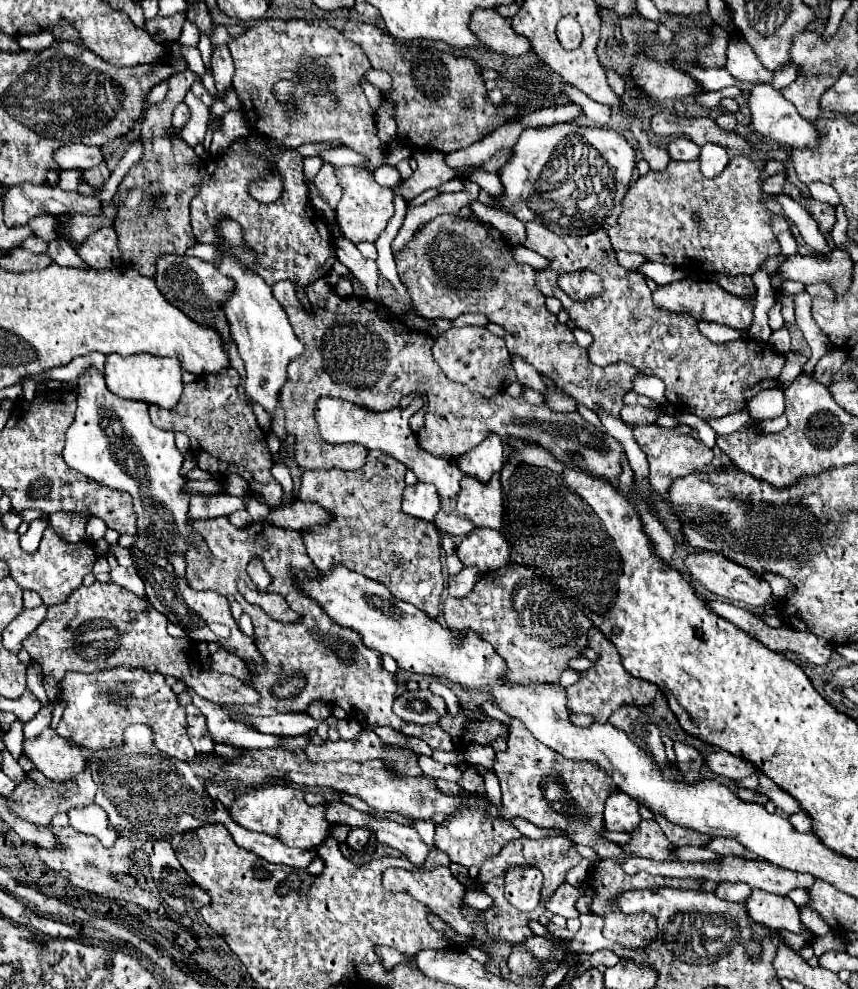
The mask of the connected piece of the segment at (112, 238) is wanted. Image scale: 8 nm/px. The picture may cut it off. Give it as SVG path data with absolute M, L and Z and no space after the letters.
M100 227L86 241L76 243L68 239L72 249L84 259L86 265L94 269L116 269L120 267L120 249L116 231L110 227Z

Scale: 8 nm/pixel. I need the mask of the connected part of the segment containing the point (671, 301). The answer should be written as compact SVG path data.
M690 279L672 281L668 285L662 285L652 295L654 295L654 303L662 309L668 309L672 313L688 313L694 319L714 321L714 323L728 325L728 327L740 329L740 331L748 331L750 325L752 325L752 319L754 319L756 299L746 299L746 297L732 295L712 281L690 281Z

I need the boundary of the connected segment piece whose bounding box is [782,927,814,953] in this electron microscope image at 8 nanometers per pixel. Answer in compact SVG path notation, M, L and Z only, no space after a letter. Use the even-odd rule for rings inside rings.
M804 927L804 931L802 933L790 933L790 931L782 931L782 935L784 935L784 939L788 941L788 945L798 953L804 945L808 945L810 941L812 941L812 931L808 929L808 927Z

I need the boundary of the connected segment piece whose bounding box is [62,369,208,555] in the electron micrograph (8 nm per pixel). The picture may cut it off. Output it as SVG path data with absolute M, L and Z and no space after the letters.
M90 369L78 381L76 419L74 419L74 425L70 425L66 431L66 445L64 445L62 457L68 467L72 467L80 473L86 473L86 477L96 481L98 485L112 487L118 491L128 491L132 495L134 513L138 517L138 533L136 533L136 543L132 543L132 547L130 547L132 551L142 549L144 555L148 555L148 551L160 553L160 555L172 555L172 553L184 555L188 545L192 545L194 549L208 555L208 545L206 545L204 537L200 537L200 533L196 533L192 529L192 523L188 519L190 517L188 505L190 505L192 495L186 489L188 477L184 477L180 473L184 455L178 451L178 447L174 443L174 433L152 425L152 421L148 417L148 405L144 401L122 399L122 397L114 395L112 391L108 391L104 377L96 369Z

